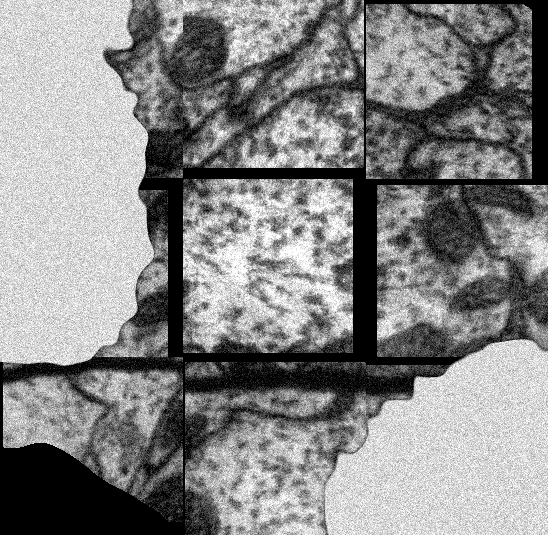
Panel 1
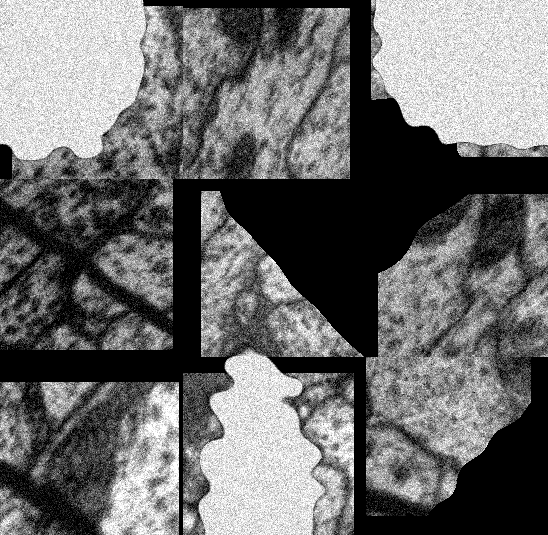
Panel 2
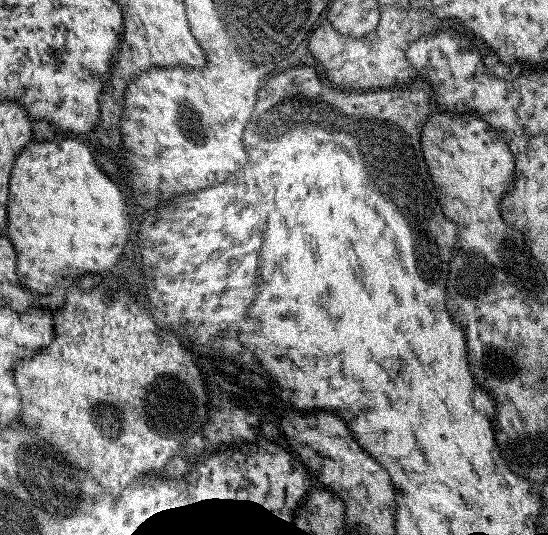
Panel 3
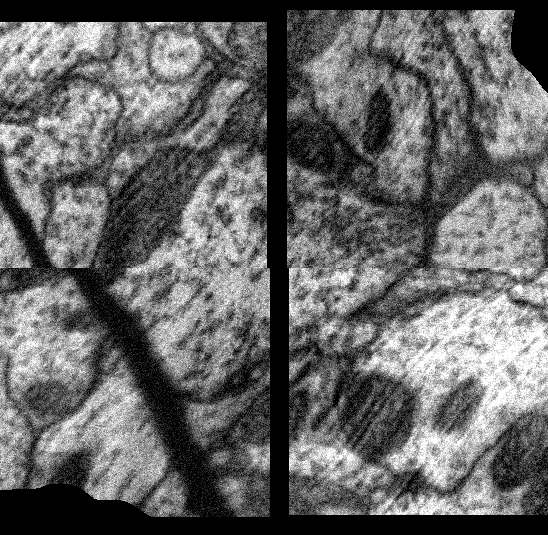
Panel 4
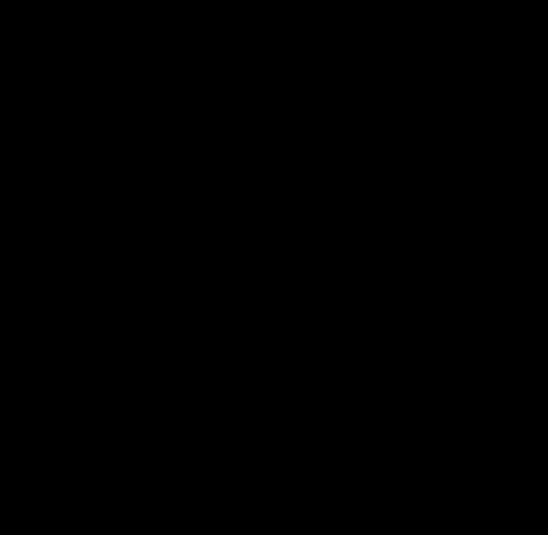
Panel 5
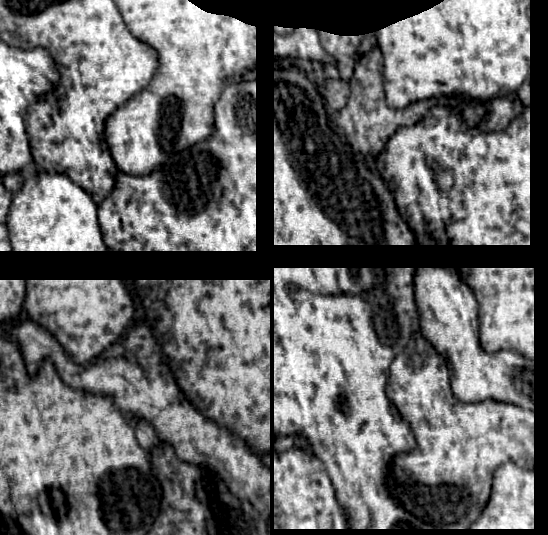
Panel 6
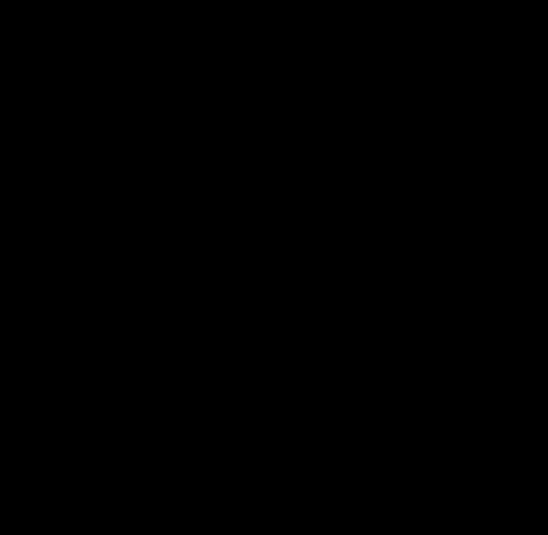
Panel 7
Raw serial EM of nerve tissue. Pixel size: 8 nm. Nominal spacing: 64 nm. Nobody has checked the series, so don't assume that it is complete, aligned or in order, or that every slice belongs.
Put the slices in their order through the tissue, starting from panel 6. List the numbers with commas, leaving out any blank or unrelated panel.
6, 2, 1, 4, 3

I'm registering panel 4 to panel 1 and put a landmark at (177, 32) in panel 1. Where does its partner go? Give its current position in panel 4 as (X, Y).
(405, 451)

